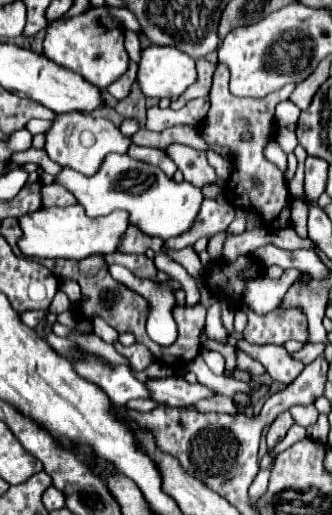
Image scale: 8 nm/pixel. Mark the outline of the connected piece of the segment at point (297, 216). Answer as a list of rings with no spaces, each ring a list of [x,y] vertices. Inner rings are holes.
[[[294,199],[292,205],[290,205],[290,211],[292,211],[292,223],[294,223],[294,229],[300,237],[306,237],[306,219],[308,219],[308,205],[300,199]]]

